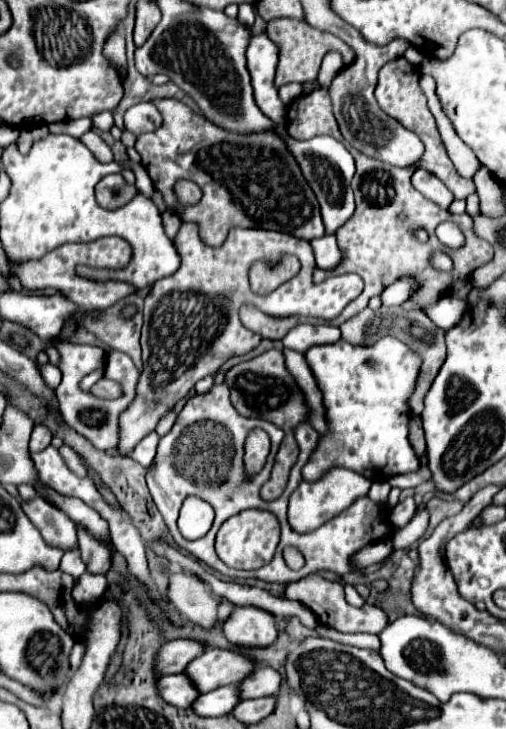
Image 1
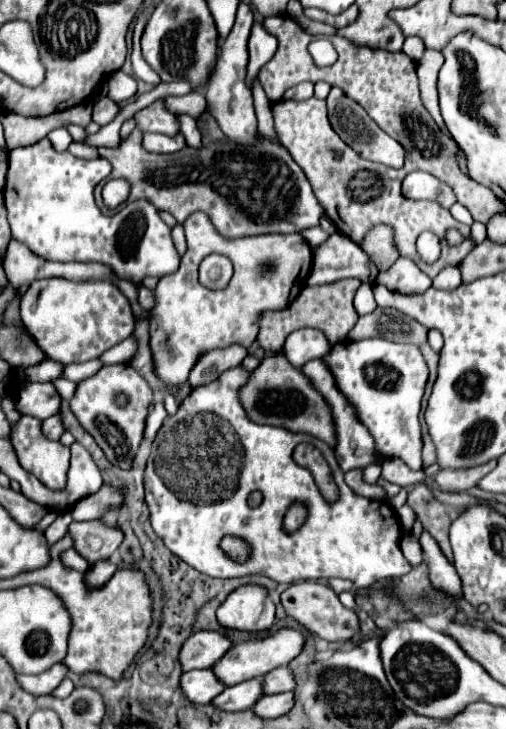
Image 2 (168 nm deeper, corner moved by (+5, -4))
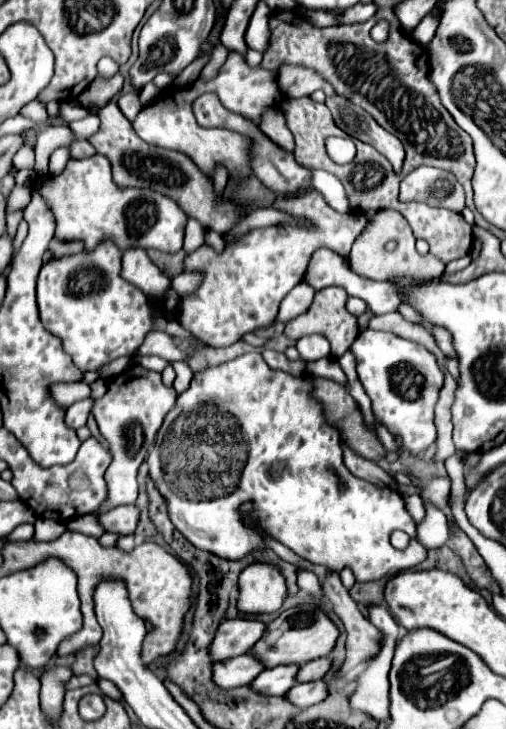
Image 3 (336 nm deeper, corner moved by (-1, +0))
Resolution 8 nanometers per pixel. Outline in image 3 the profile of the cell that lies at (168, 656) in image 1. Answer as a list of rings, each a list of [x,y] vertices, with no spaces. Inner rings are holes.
[[[223,620],[215,632],[215,638],[209,646],[209,656],[213,662],[241,656],[253,648],[265,630],[263,622],[257,620]]]

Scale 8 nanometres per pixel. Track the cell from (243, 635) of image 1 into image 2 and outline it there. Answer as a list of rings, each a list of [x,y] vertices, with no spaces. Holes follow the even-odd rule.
[[[245,584],[227,596],[217,610],[217,620],[225,628],[265,630],[275,622],[275,604],[263,586]]]

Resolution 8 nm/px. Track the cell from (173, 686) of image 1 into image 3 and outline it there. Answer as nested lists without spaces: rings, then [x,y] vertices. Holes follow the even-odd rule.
[[[243,654],[237,658],[229,658],[213,664],[213,684],[221,690],[231,690],[239,686],[247,686],[261,670],[263,664],[255,660],[251,654]]]

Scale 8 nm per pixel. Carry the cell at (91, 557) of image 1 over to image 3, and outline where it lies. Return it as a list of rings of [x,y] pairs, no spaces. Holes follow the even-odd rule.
[[[135,506],[115,508],[115,510],[99,516],[99,522],[105,528],[105,532],[113,532],[113,534],[119,534],[119,536],[133,534],[137,520],[139,520],[139,510]]]

